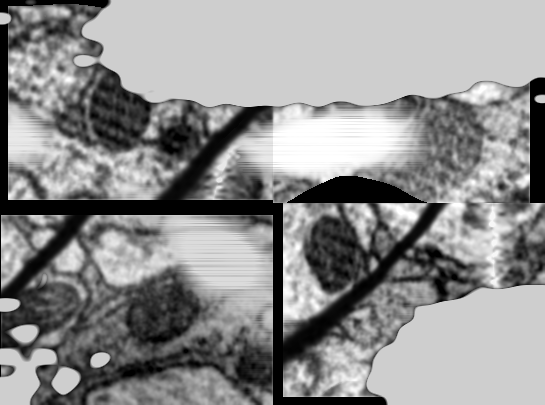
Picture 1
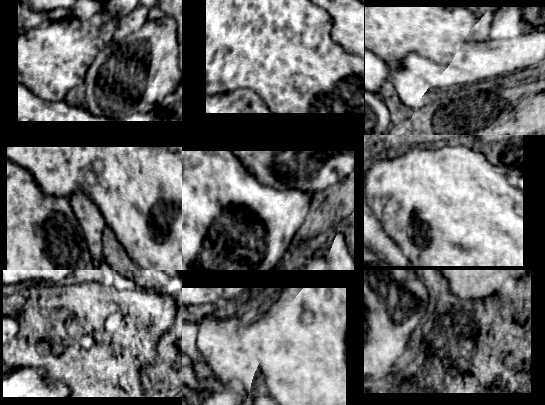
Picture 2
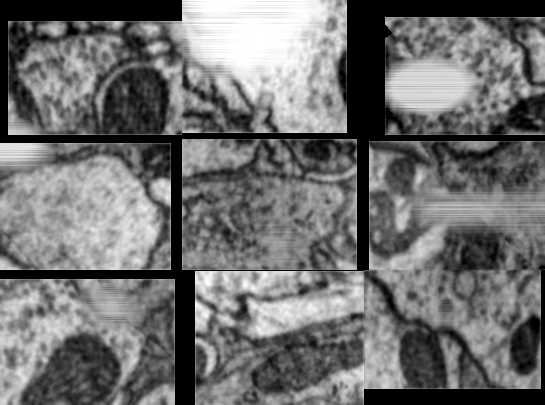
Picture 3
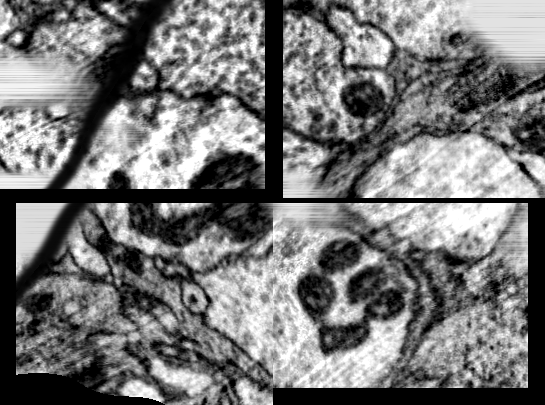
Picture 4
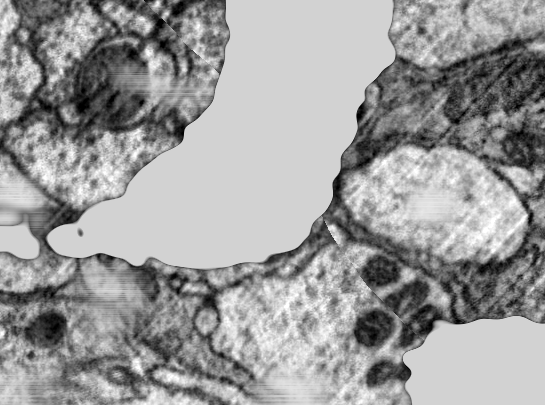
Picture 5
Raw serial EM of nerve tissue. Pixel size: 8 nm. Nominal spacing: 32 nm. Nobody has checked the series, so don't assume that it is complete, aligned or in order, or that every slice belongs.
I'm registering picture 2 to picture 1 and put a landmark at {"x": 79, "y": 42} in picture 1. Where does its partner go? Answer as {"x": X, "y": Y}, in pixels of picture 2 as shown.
{"x": 85, "y": 28}

